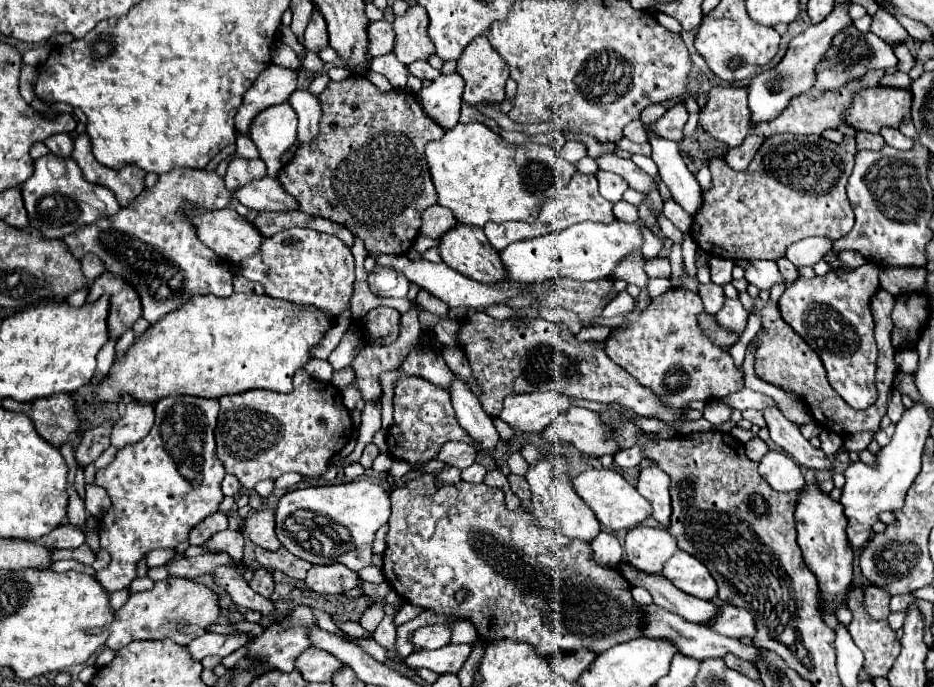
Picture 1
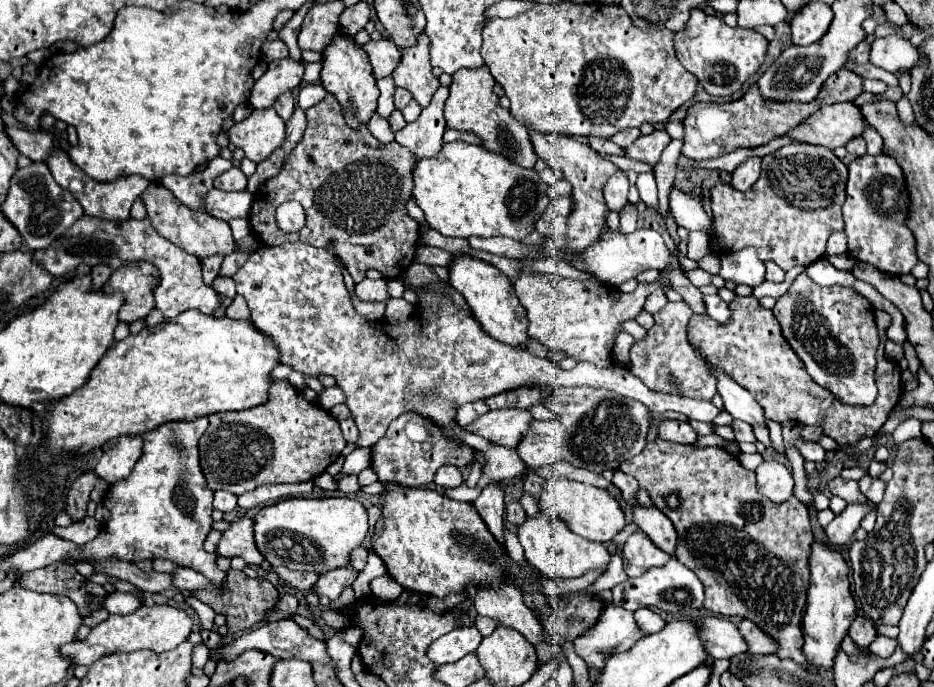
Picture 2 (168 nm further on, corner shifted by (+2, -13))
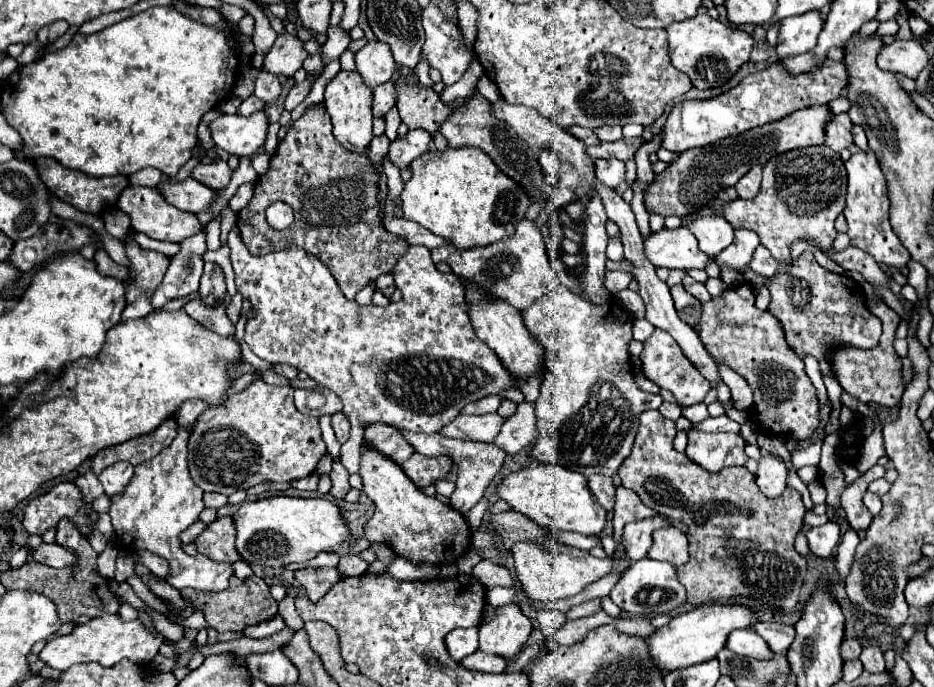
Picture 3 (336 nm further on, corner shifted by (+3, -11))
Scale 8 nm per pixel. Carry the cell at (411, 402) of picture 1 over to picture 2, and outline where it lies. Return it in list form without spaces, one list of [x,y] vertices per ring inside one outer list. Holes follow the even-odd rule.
[[[407,412],[395,418],[387,426],[385,436],[371,446],[371,470],[377,474],[377,478],[381,482],[395,482],[411,488],[429,484],[441,466],[451,464],[461,468],[471,464],[471,458],[473,450],[469,446],[457,446],[451,440],[443,438],[441,430],[433,422],[415,412]]]

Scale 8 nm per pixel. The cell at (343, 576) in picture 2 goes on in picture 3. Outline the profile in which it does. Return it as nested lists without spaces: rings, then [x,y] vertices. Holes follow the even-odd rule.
[[[346,554],[346,556],[340,558],[340,564],[336,568],[338,568],[340,576],[352,578],[352,576],[362,576],[366,572],[366,568],[368,568],[368,562],[364,562],[356,554]]]

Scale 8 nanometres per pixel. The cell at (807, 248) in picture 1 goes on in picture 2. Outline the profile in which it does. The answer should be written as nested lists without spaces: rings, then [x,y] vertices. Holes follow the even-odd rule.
[[[839,230],[839,232],[833,232],[829,236],[827,252],[825,254],[831,256],[831,254],[843,254],[843,252],[847,252],[847,236],[845,236],[843,230]]]

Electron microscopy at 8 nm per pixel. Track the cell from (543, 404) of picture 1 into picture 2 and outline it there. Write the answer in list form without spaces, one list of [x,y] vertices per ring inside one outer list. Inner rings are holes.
[[[501,408],[501,410],[489,410],[487,414],[479,416],[471,426],[463,428],[471,434],[483,436],[485,440],[505,446],[505,448],[515,448],[521,440],[521,436],[529,430],[533,418],[529,410],[517,410],[517,408]]]

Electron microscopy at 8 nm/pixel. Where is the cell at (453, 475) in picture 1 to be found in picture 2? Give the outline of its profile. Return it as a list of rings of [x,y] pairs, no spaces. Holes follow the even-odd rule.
[[[461,484],[457,488],[451,488],[447,490],[447,496],[453,498],[453,500],[461,500],[461,502],[473,502],[477,496],[481,494],[481,488],[469,488],[467,484]]]

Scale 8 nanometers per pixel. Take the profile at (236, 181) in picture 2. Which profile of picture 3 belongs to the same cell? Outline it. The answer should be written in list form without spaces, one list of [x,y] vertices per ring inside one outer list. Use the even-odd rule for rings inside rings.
[[[218,160],[216,164],[198,164],[192,172],[192,178],[196,178],[198,182],[202,182],[204,186],[210,186],[214,190],[222,190],[228,186],[230,178],[232,178],[232,170],[228,166],[228,162]]]

